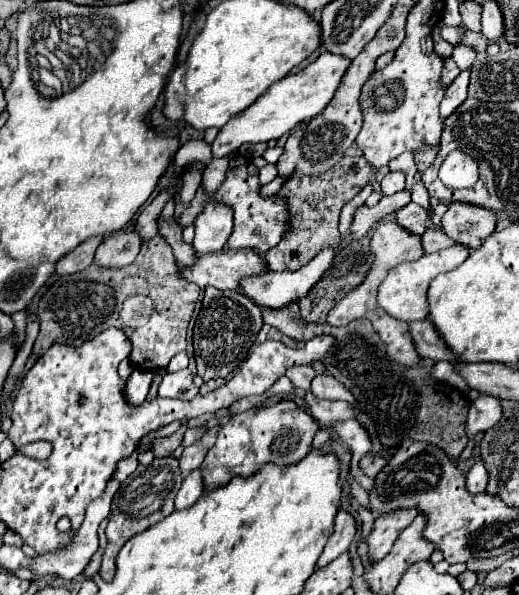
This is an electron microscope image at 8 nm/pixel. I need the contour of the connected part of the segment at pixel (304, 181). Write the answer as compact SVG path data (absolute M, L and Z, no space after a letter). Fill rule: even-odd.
M342 157L330 171L320 175L306 175L306 177L290 177L280 195L288 199L290 215L292 215L292 229L286 233L284 241L264 253L264 259L270 269L274 271L294 271L306 265L314 253L320 253L330 241L338 241L338 219L342 207L372 179L372 167L366 163L364 157Z

